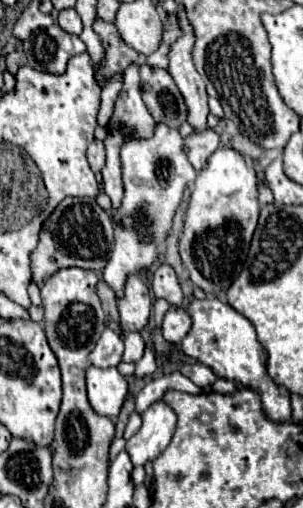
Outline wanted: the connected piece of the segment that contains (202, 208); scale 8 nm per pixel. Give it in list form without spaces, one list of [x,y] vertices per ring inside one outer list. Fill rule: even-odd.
[[[217,148],[215,154],[209,158],[207,168],[201,170],[195,178],[195,188],[189,198],[189,208],[187,208],[187,218],[185,218],[185,230],[179,240],[179,254],[185,264],[185,268],[191,274],[191,282],[199,286],[207,296],[215,296],[225,300],[227,288],[233,284],[235,276],[243,270],[243,262],[249,252],[251,236],[255,232],[259,218],[259,202],[257,202],[257,178],[255,170],[251,170],[243,156],[231,148]]]

